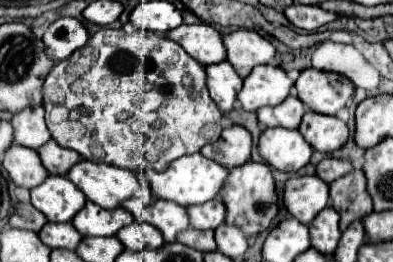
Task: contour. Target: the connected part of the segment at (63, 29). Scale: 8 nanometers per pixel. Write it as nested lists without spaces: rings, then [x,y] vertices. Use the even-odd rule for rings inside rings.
[[[61,17],[55,23],[51,23],[43,35],[45,53],[53,61],[67,59],[75,49],[81,49],[89,41],[89,33],[83,27],[79,19],[73,17]]]

